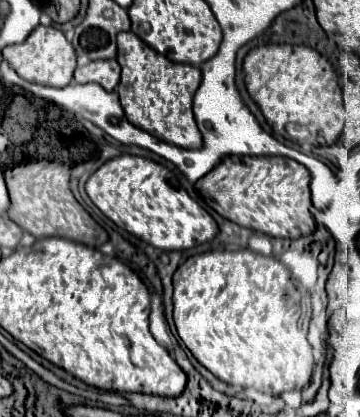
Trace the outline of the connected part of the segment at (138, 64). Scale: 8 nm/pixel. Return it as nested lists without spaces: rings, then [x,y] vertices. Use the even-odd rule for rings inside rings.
[[[123,31],[117,35],[117,49],[117,61],[121,65],[121,81],[117,93],[127,121],[171,145],[199,149],[201,133],[191,111],[193,95],[201,83],[199,67],[169,61],[147,43],[143,43],[133,31]]]

